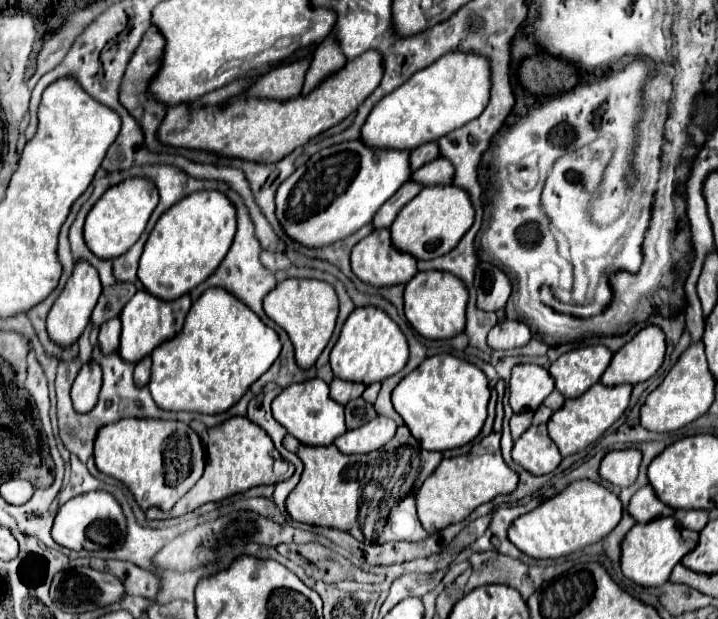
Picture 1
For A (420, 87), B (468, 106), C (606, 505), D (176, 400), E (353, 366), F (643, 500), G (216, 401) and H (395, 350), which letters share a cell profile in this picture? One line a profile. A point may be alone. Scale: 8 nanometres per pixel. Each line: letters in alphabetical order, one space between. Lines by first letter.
A B
C
D G
E H
F

